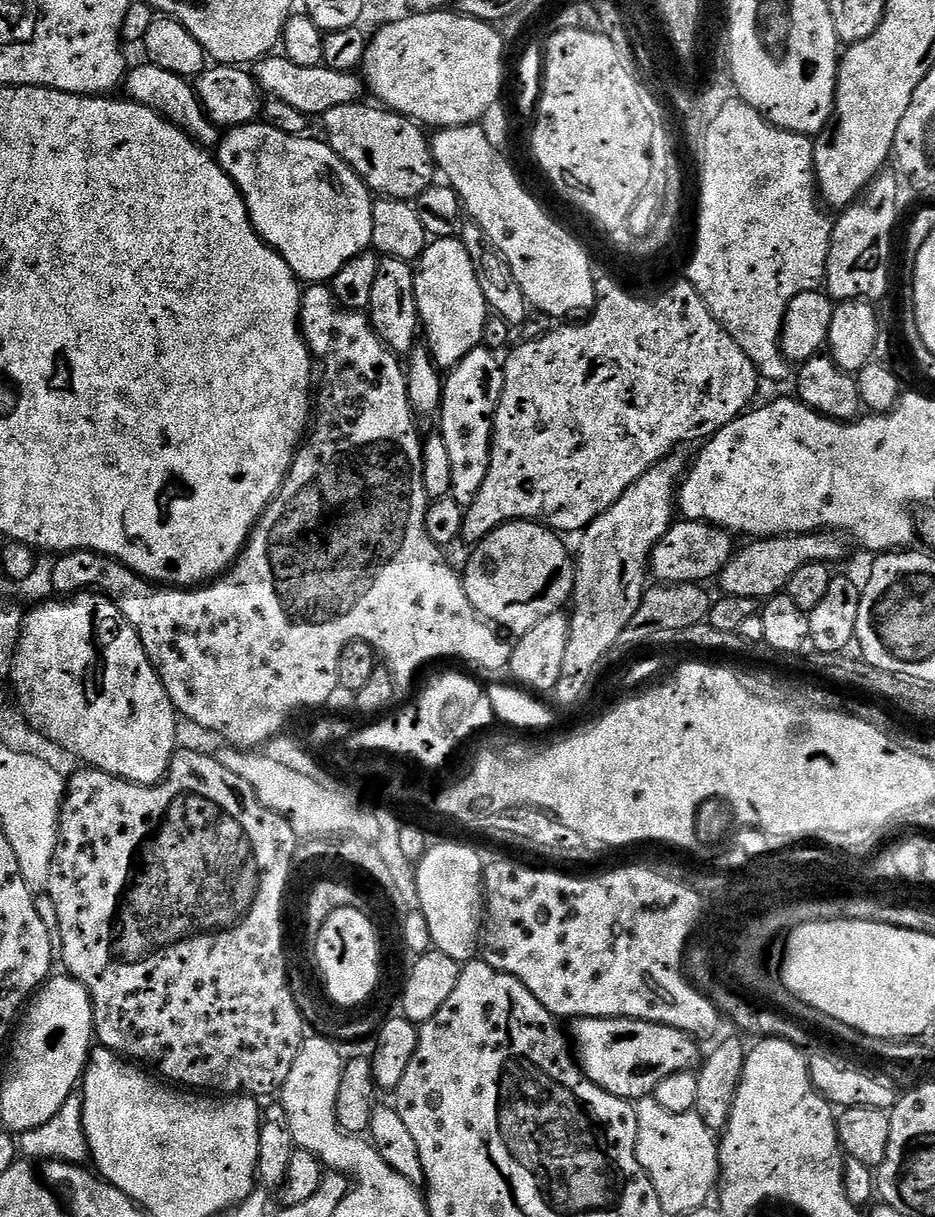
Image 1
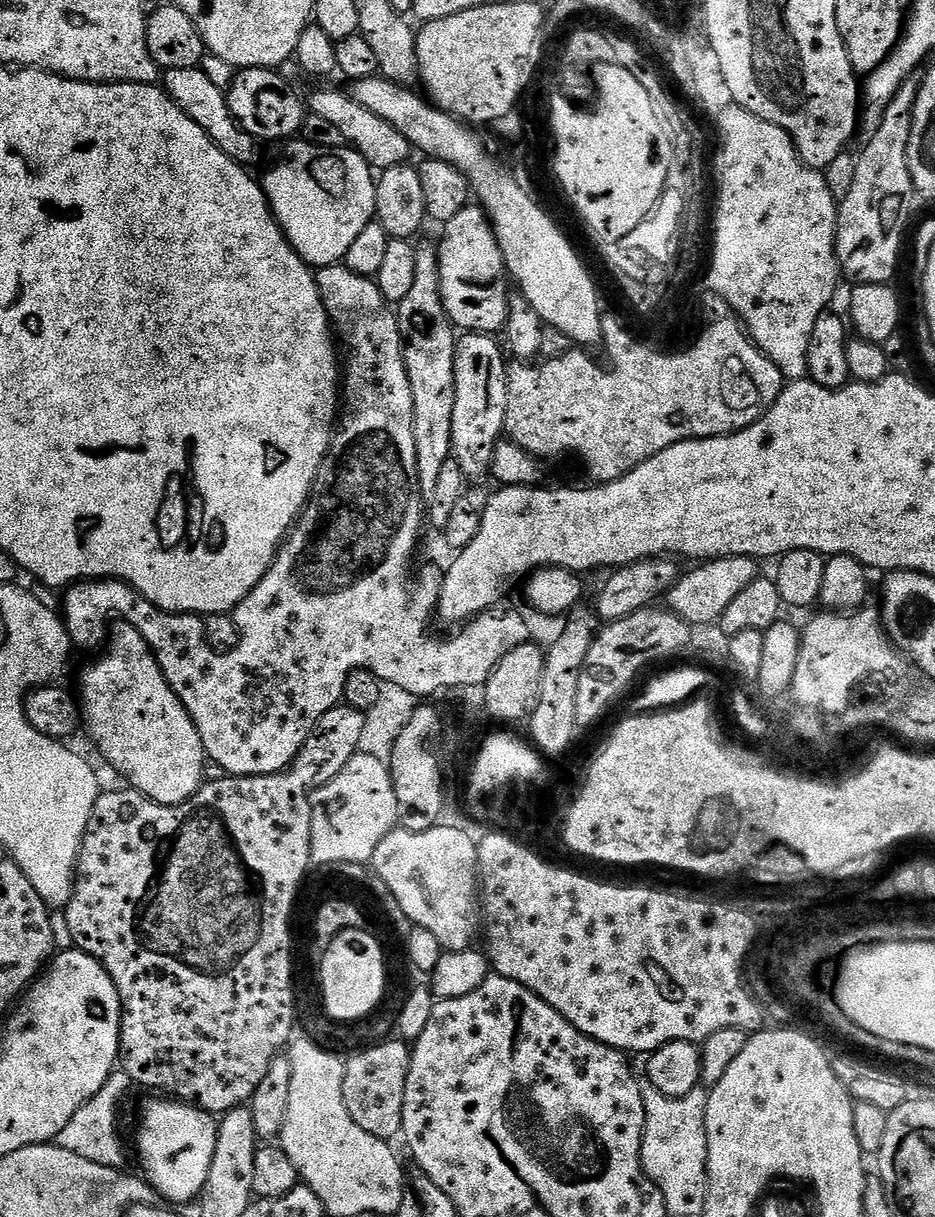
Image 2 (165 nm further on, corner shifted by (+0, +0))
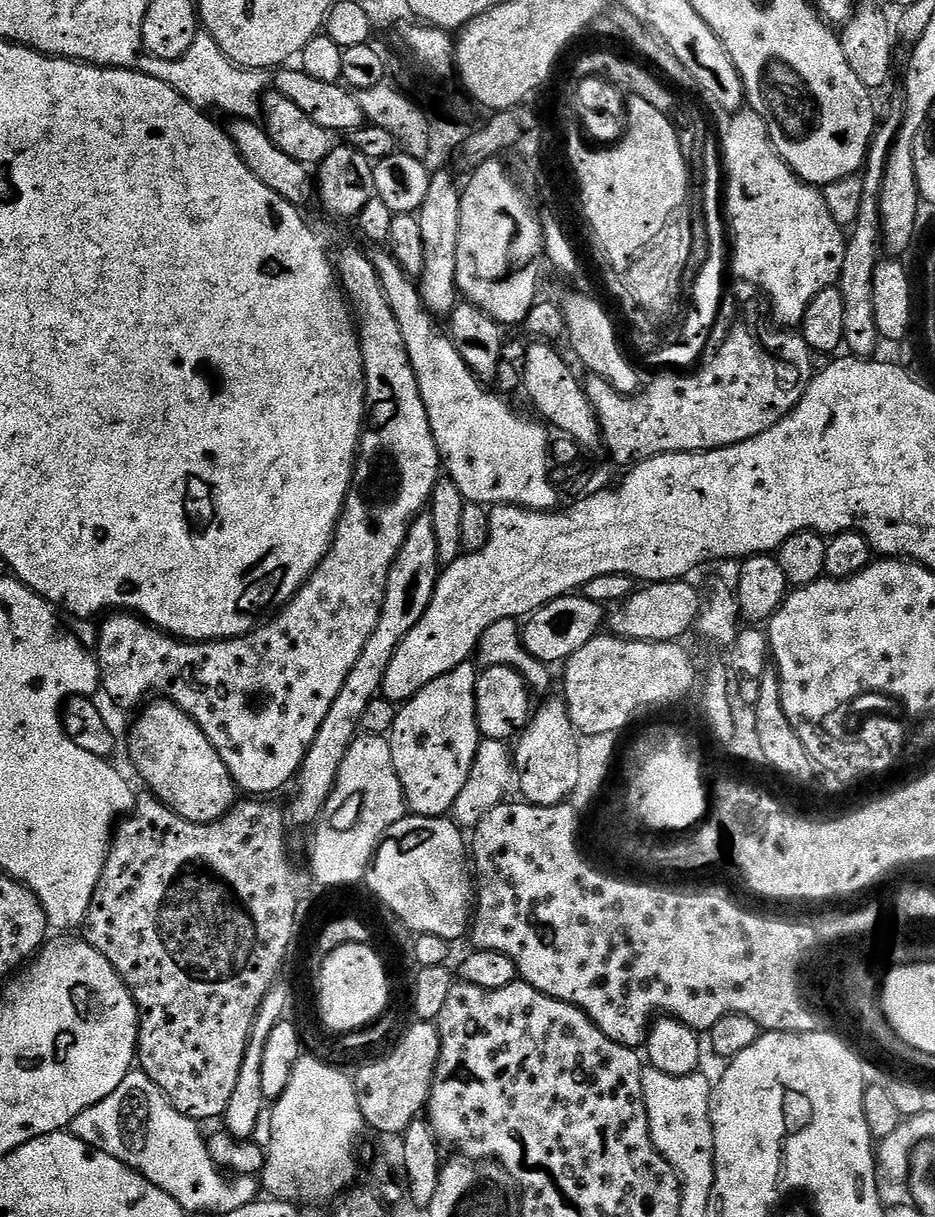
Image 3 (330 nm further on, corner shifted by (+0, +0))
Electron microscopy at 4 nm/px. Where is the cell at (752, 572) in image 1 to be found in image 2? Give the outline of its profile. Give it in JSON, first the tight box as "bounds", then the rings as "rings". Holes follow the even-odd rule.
{"bounds":[666,556,761,626],"rings":[[[720,556],[716,560],[701,563],[693,572],[679,577],[668,591],[666,604],[677,616],[693,626],[715,625],[720,615],[761,575],[755,559],[750,556]]]}

